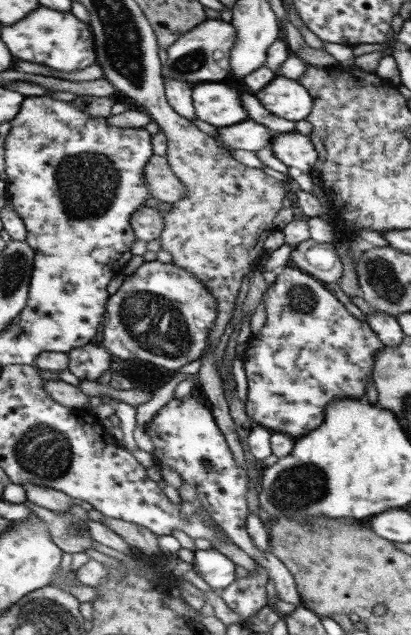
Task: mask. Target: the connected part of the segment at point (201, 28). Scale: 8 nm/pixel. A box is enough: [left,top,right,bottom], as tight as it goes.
[161,19,235,85]

